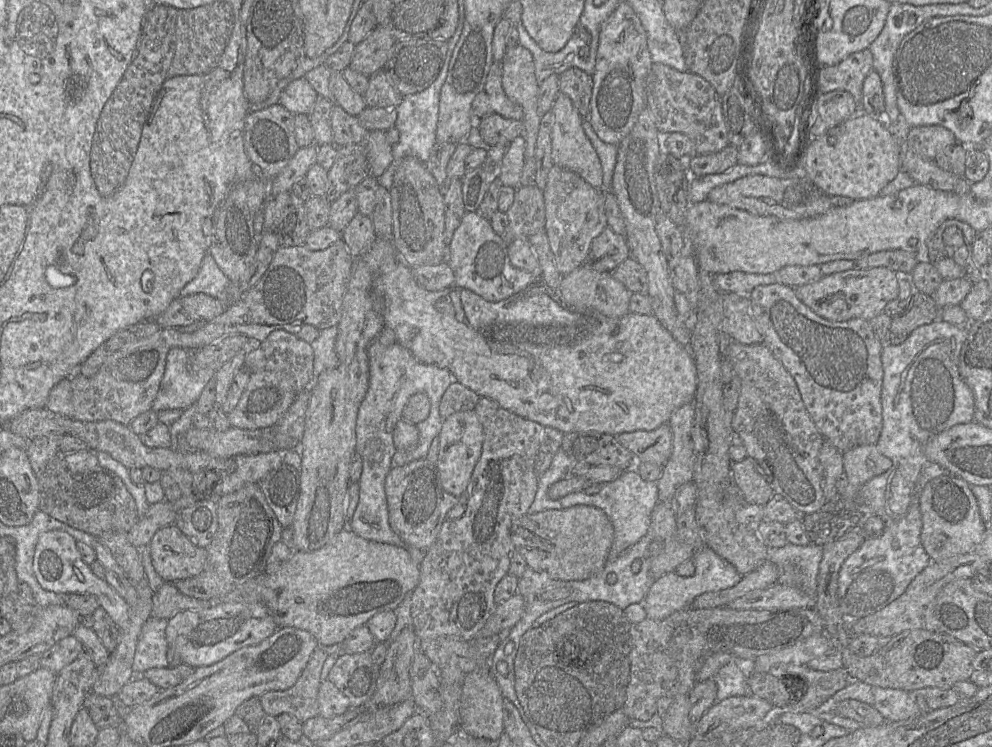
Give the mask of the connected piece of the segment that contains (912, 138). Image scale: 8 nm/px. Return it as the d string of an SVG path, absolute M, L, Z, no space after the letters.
M940 125L912 127L908 132L910 146L922 158L933 160L947 146L956 144L953 133Z

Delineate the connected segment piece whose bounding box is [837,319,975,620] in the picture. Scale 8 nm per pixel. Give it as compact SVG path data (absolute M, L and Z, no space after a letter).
M937 319L930 324L914 329L899 345L885 343L881 353L883 379L881 389L882 430L876 447L892 461L891 467L861 487L862 502L872 515L882 519L884 530L877 537L867 537L860 547L844 562L838 579L838 600L840 610L848 620L858 620L873 614L897 599L909 584L931 562L920 535L922 518L920 495L930 480L947 472L925 455L925 445L935 435L957 424L974 421L974 396L959 372L959 358L967 338L967 328L956 327Z

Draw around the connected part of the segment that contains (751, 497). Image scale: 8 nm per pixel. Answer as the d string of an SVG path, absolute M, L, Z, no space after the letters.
M747 457L741 462L732 463L731 478L746 503L763 507L775 494L761 471L757 469L753 458Z

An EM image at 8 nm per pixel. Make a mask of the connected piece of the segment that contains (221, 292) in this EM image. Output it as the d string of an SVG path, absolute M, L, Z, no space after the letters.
M208 252L202 261L198 274L182 289L180 296L204 293L217 299L223 299L229 282L211 253Z

